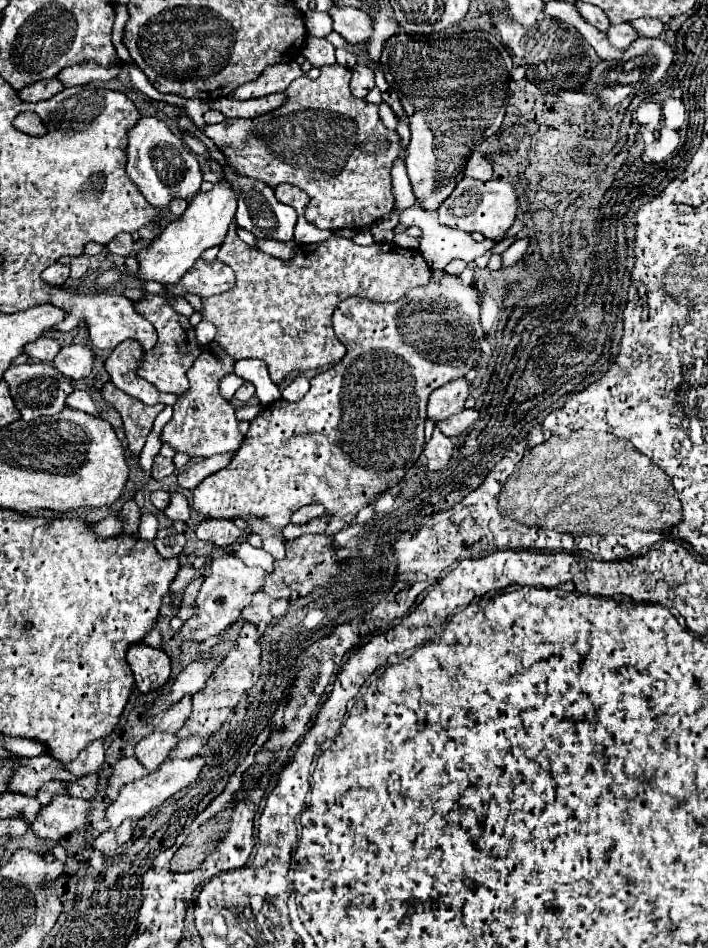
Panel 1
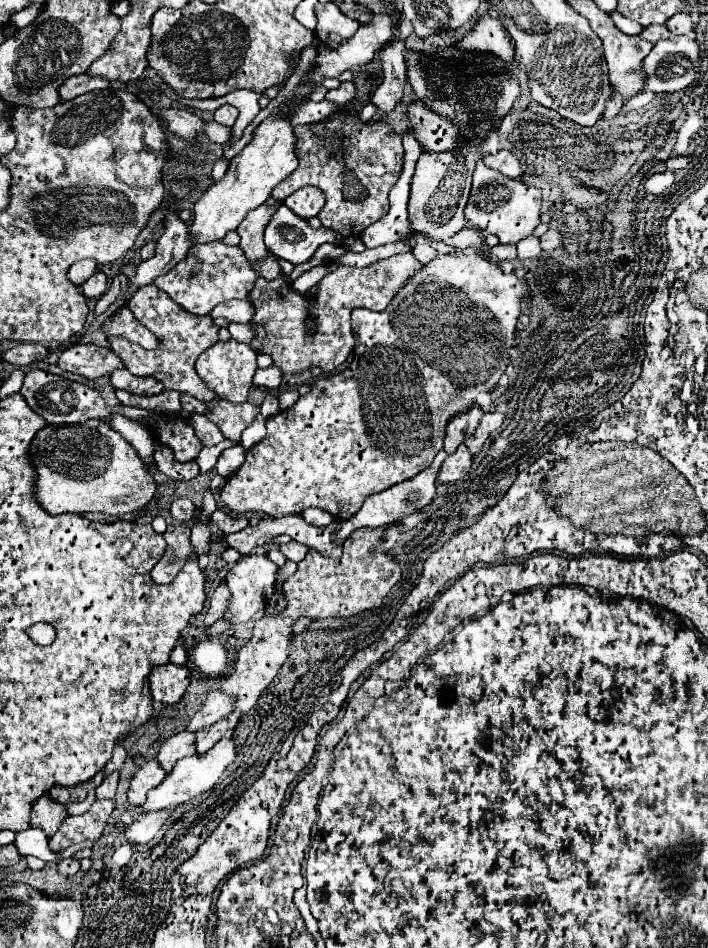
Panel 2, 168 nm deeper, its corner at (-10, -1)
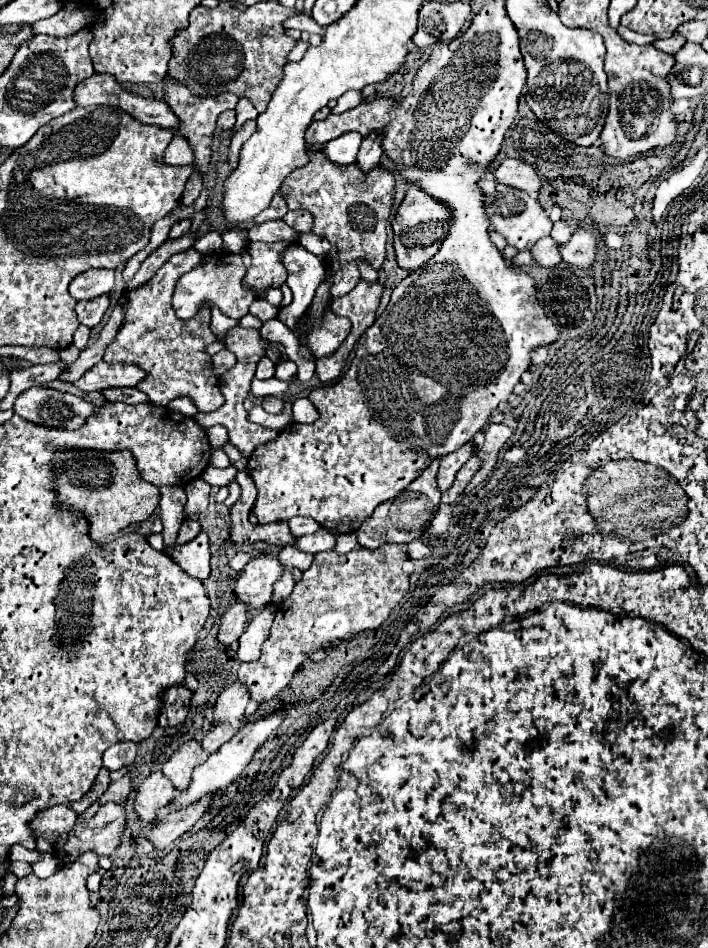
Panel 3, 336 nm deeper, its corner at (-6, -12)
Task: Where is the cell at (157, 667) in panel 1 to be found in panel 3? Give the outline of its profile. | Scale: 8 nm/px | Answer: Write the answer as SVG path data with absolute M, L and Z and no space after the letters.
M184 686L168 688L164 692L164 702L162 702L162 712L158 716L158 724L162 728L184 724L188 710L190 710L190 698L192 698L192 692Z

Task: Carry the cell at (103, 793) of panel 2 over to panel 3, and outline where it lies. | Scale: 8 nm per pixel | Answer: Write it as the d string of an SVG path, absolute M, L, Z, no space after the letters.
M126 774L124 778L120 778L118 782L112 782L110 788L100 796L100 804L106 804L106 802L116 802L116 804L124 804L128 794L132 790L132 778Z

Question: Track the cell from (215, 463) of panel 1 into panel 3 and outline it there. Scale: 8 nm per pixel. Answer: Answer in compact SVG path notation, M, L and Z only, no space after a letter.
M200 532L190 544L176 546L176 550L170 554L180 568L192 578L206 580L210 574L210 550L208 550L208 536L206 532Z

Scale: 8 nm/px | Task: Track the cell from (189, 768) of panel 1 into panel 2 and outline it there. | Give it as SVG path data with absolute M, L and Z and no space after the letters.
M224 737L222 741L218 741L212 749L208 749L208 751L202 753L202 755L190 755L190 757L180 759L180 761L174 765L172 773L168 773L168 775L164 777L164 781L162 781L156 789L148 791L148 799L146 799L146 803L142 805L142 813L160 811L160 809L174 809L174 807L178 807L178 805L182 805L182 803L186 803L186 801L198 797L198 795L210 791L210 789L216 785L216 781L220 779L222 771L234 761L234 757L236 757L236 753L234 753L234 741L228 741L228 739Z

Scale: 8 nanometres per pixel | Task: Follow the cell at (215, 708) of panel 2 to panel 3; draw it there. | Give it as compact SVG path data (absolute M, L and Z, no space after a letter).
M240 680L228 684L220 696L218 696L218 702L214 706L214 722L220 722L224 718L232 720L232 718L242 718L244 716L244 710L250 702L250 696L248 696L248 688L244 688L244 684Z

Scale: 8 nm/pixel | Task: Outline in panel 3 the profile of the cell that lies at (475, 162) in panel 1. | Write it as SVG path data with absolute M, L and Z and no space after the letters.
M506 158L494 172L496 180L500 184L508 184L512 188L518 188L518 190L524 190L528 194L536 194L542 184L540 184L540 178L536 174L536 170L522 162L522 160L514 160L514 158Z

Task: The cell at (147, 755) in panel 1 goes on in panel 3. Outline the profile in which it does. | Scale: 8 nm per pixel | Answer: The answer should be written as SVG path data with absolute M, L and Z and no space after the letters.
M190 740L186 744L182 744L168 762L164 762L162 772L164 776L168 776L174 786L178 790L186 790L188 784L192 782L192 772L198 764L202 764L204 760L208 760L208 754L204 752L204 748L200 748L200 742Z

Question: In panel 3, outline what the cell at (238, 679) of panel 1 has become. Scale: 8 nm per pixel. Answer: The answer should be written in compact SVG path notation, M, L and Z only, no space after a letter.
M382 544L376 550L356 548L344 556L318 552L292 594L278 606L272 632L262 644L260 660L240 664L238 668L238 678L250 688L252 700L260 704L274 698L313 652L324 650L338 640L348 640L358 632L376 630L410 588L408 576L402 570L406 560L408 548L400 544Z

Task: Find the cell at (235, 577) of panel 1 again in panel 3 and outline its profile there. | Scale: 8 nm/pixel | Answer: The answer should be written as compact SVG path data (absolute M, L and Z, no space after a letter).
M268 552L254 556L236 580L236 596L248 608L258 610L270 604L272 586L284 574L280 560Z

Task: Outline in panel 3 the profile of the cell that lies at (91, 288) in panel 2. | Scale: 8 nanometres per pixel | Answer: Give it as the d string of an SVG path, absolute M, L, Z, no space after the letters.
M98 296L94 300L84 300L84 302L78 302L76 304L76 314L78 314L78 320L80 324L88 326L88 328L94 328L100 324L104 312L108 310L108 296Z

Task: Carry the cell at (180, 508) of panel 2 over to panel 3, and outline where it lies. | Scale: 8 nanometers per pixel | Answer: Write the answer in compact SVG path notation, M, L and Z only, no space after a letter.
M184 520L182 522L182 530L180 530L180 534L178 534L178 544L186 544L186 542L190 542L192 538L196 538L198 536L198 532L200 532L202 528L200 528L200 524L196 522L196 520Z

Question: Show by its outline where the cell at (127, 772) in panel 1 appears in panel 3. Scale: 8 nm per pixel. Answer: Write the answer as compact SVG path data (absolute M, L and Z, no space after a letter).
M154 772L150 774L138 788L136 794L136 812L144 822L154 822L156 820L156 812L164 806L168 806L174 796L176 796L176 788L174 784L162 774L162 772Z

